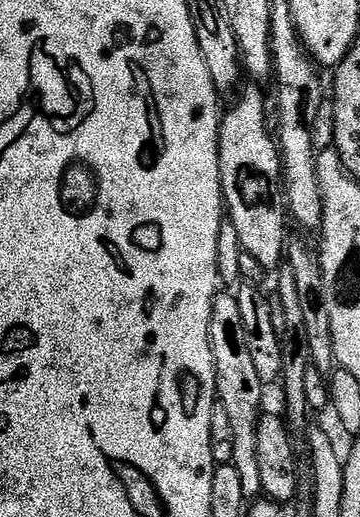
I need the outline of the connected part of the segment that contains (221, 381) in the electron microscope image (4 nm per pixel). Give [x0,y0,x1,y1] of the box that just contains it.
[211,292,265,500]

